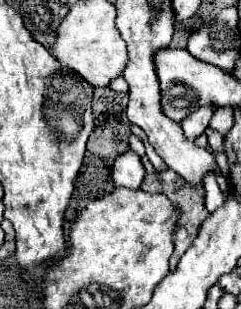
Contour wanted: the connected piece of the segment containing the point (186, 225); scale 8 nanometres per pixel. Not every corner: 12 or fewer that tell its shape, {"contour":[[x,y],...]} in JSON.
{"contour":[[174,170],[146,174],[144,192],[178,206],[170,270],[192,246],[202,222],[204,188],[186,186]]}

